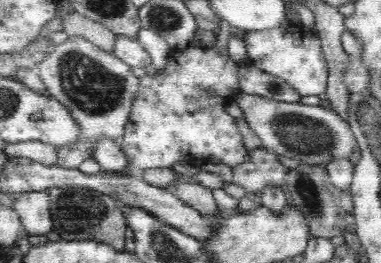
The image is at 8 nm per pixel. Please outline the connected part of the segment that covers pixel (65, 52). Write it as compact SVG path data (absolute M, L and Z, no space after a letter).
M65 36L55 41L37 66L40 77L49 94L71 111L81 127L81 138L77 148L57 149L56 165L60 169L78 169L84 160L89 160L89 145L101 135L121 142L124 126L131 114L132 100L139 91L139 77L131 67L113 53L99 52L99 47L85 37Z

